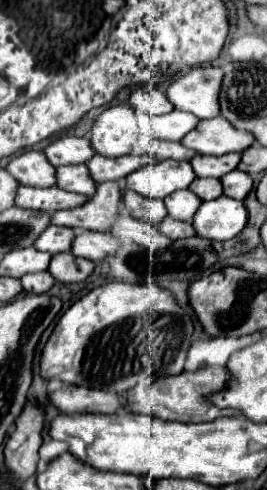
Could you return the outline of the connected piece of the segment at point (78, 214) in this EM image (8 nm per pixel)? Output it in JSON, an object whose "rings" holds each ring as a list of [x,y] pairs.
{"rings":[[[102,182],[96,184],[94,196],[88,198],[86,204],[50,212],[50,224],[56,226],[72,226],[80,230],[108,230],[116,216],[120,204],[120,184],[118,182]]]}

